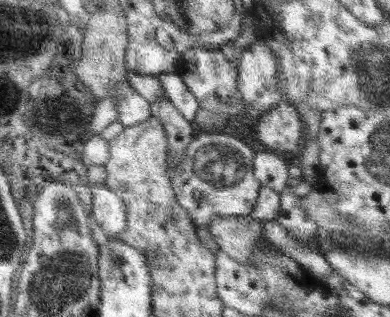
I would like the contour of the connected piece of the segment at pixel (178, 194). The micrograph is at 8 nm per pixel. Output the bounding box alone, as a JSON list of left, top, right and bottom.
[170,131,261,227]

